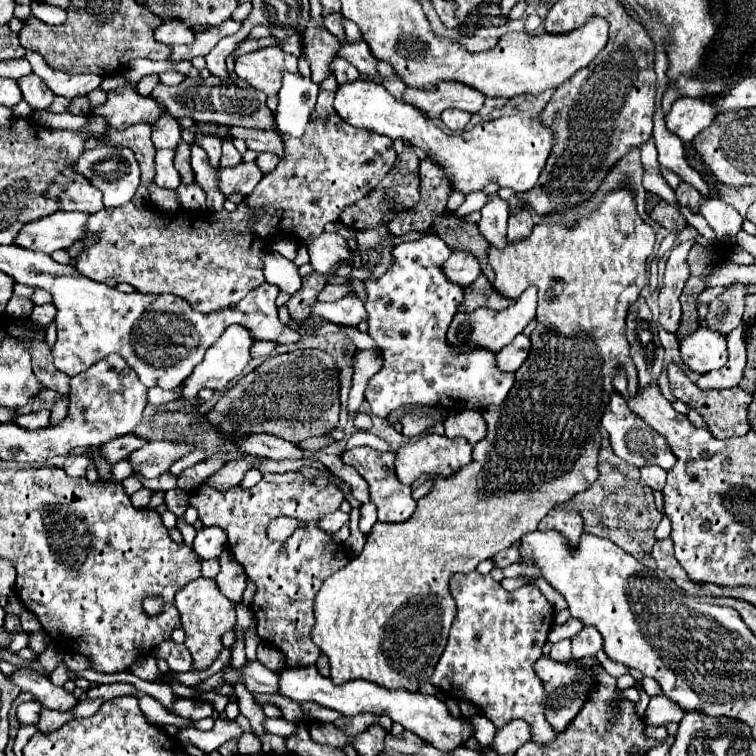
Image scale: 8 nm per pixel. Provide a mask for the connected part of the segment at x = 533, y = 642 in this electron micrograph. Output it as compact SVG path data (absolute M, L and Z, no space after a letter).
M478 572L470 574L454 574L450 578L450 592L456 600L458 614L454 626L448 636L448 644L444 648L442 658L438 660L430 682L448 698L454 700L470 700L480 712L494 722L496 728L502 728L506 722L514 718L522 718L530 724L532 742L550 744L556 740L556 730L548 724L544 710L546 710L546 690L544 682L536 676L534 664L542 658L542 646L548 640L550 626L554 622L554 608L544 598L538 588L522 586L514 592L506 592L500 582L496 582L490 574L482 576Z

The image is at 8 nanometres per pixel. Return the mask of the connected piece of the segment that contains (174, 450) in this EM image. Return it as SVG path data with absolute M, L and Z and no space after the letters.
M158 440L142 446L140 450L130 454L134 472L140 472L144 478L156 478L170 470L170 466L186 456L188 452L196 450L198 444L194 442L170 442L170 440Z

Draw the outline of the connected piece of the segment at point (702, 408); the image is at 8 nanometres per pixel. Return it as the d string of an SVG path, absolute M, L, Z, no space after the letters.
M670 362L666 366L666 372L668 372L668 380L670 380L670 388L672 388L672 394L686 402L690 408L694 408L706 422L708 430L714 434L714 438L734 438L734 436L744 436L750 426L748 426L748 404L752 402L752 396L748 392L744 392L742 388L722 388L722 390L702 390L698 388L690 378L688 374L676 364L676 362Z

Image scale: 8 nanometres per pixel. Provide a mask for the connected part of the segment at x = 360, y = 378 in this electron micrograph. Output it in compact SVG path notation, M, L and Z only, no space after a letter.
M360 350L354 358L354 378L352 378L352 390L350 390L350 400L348 400L348 410L356 412L364 402L364 390L368 380L382 368L382 354L376 354L372 350L364 352Z

